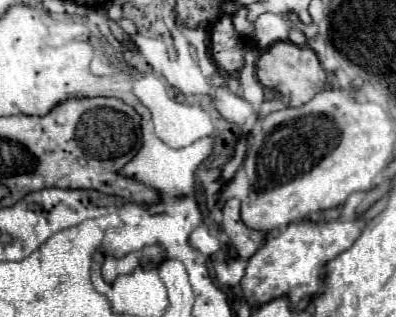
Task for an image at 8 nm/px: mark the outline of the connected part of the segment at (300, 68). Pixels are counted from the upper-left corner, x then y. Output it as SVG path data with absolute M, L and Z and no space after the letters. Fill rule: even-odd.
M277 41L269 45L259 61L257 61L257 77L261 85L273 87L281 93L281 99L289 107L299 107L313 99L315 93L319 93L327 83L327 73L323 71L317 55L307 45L295 45L291 41Z

